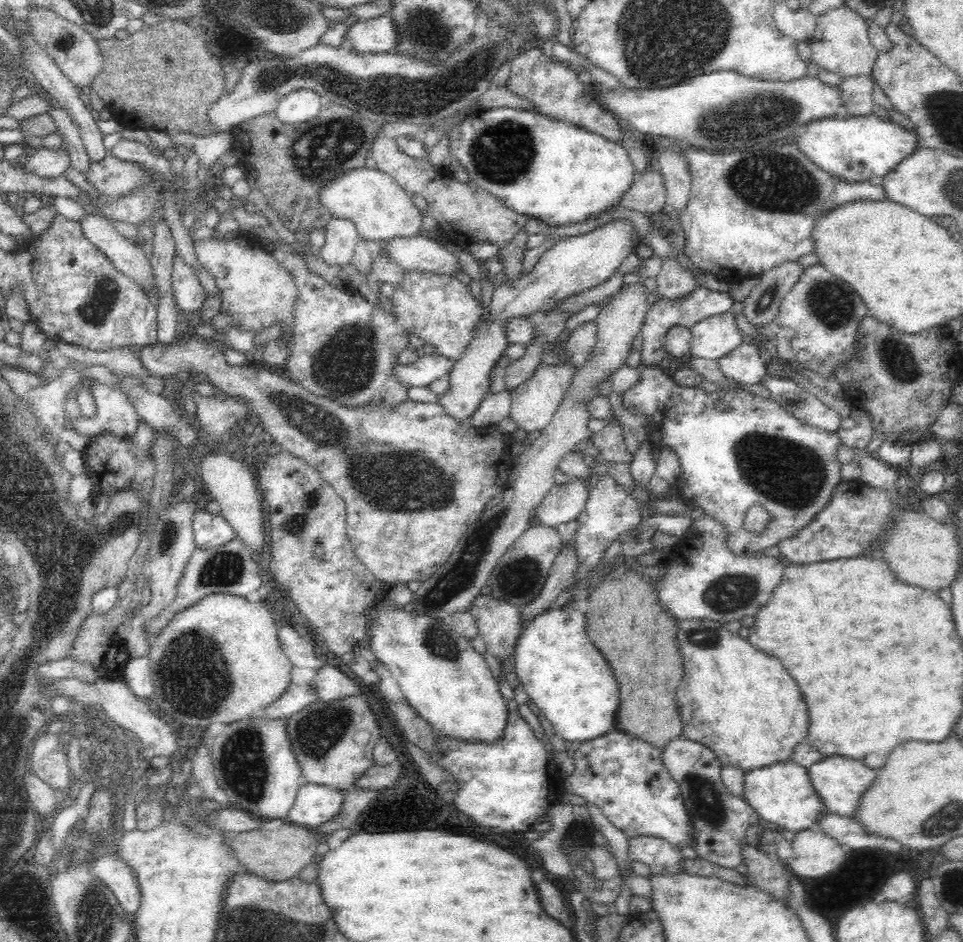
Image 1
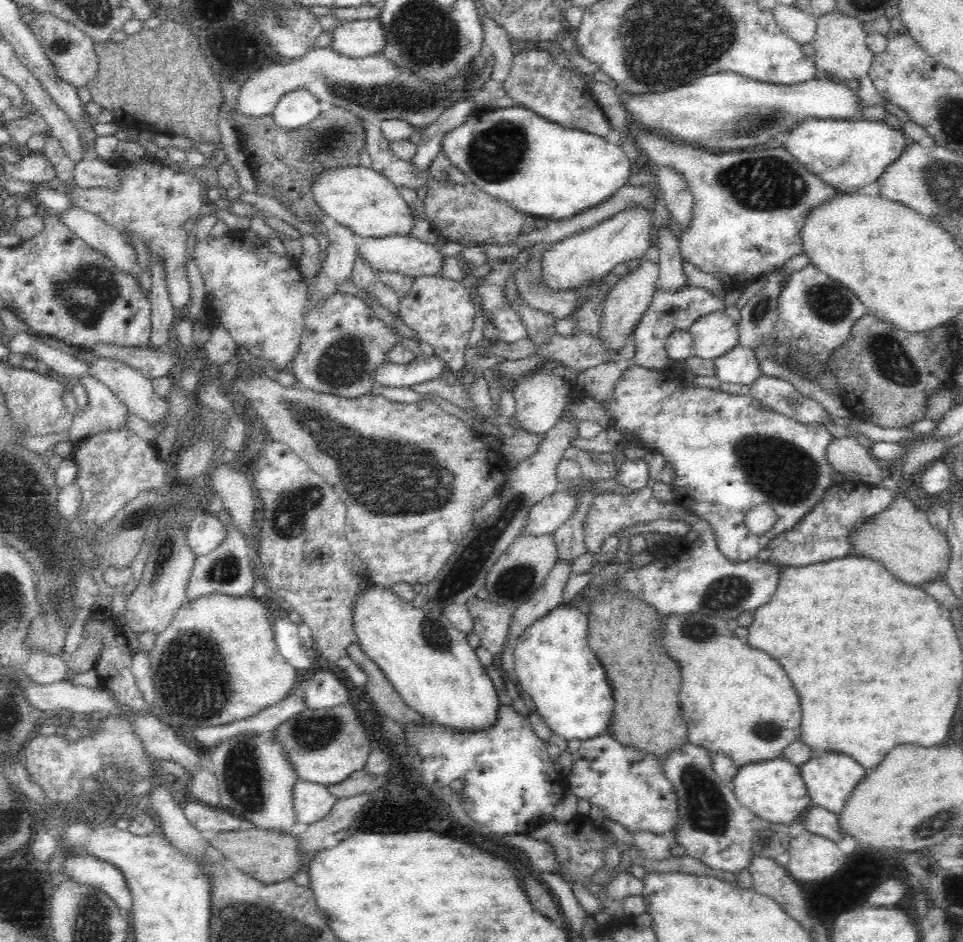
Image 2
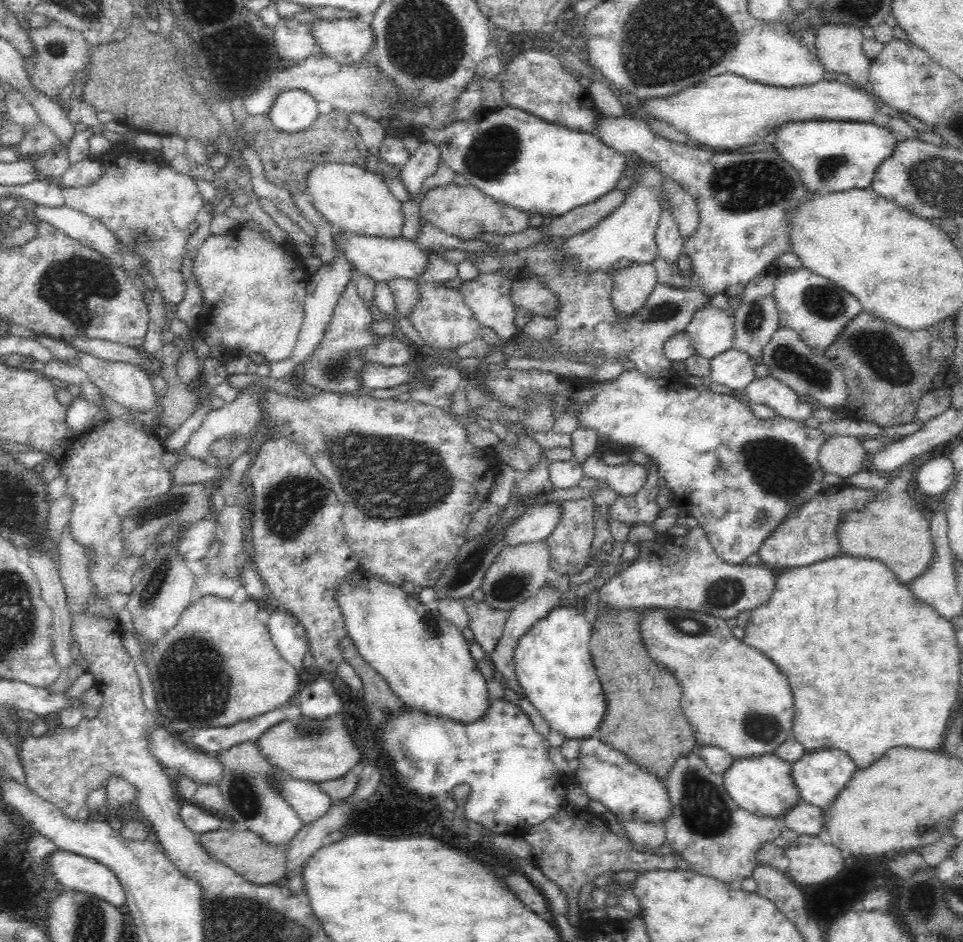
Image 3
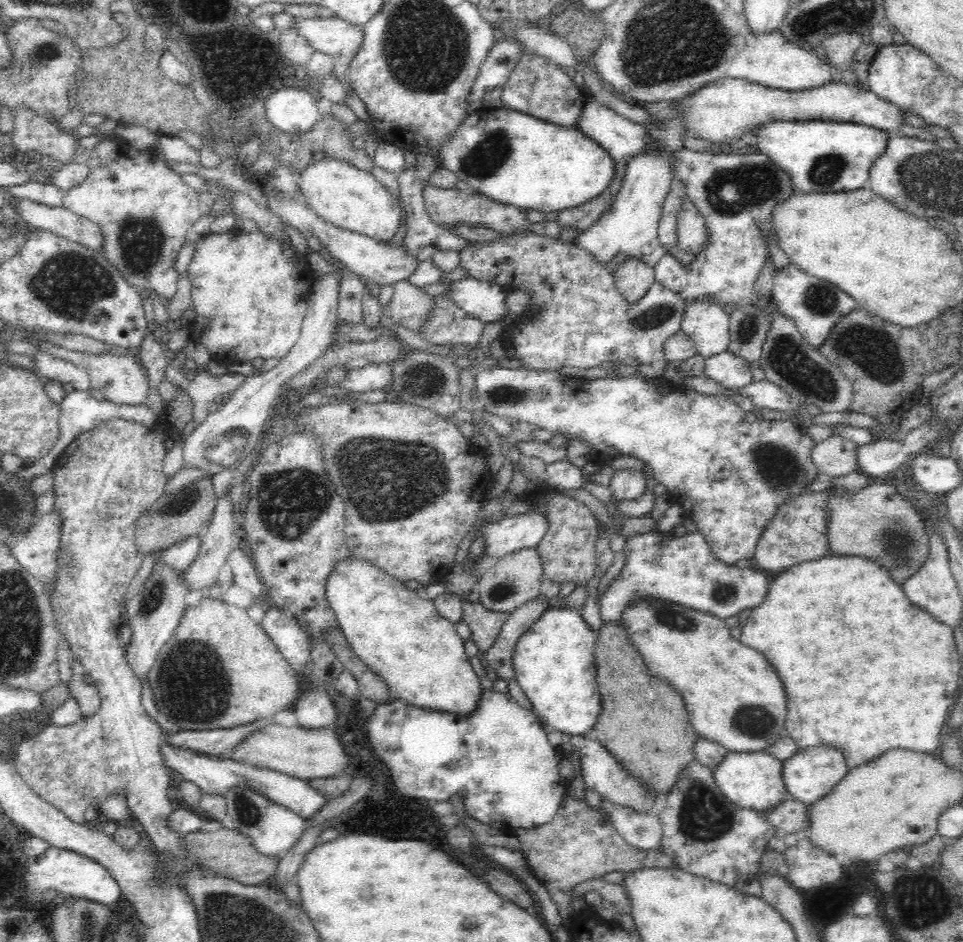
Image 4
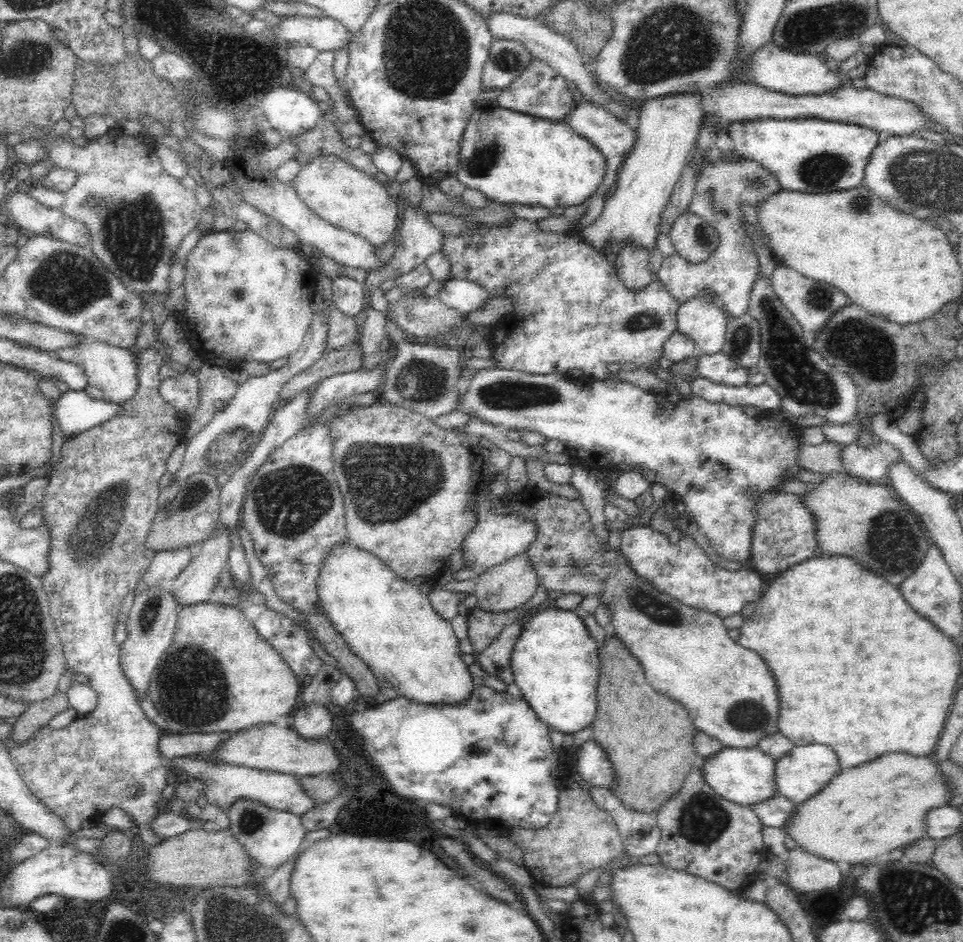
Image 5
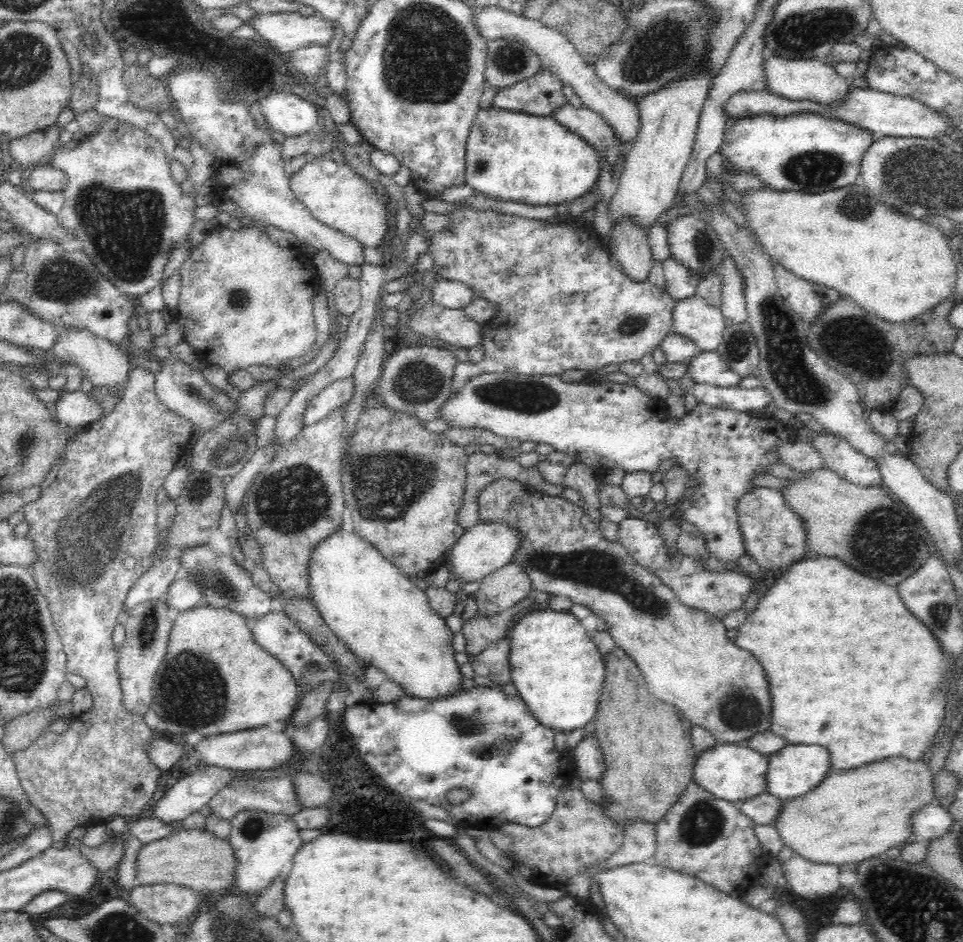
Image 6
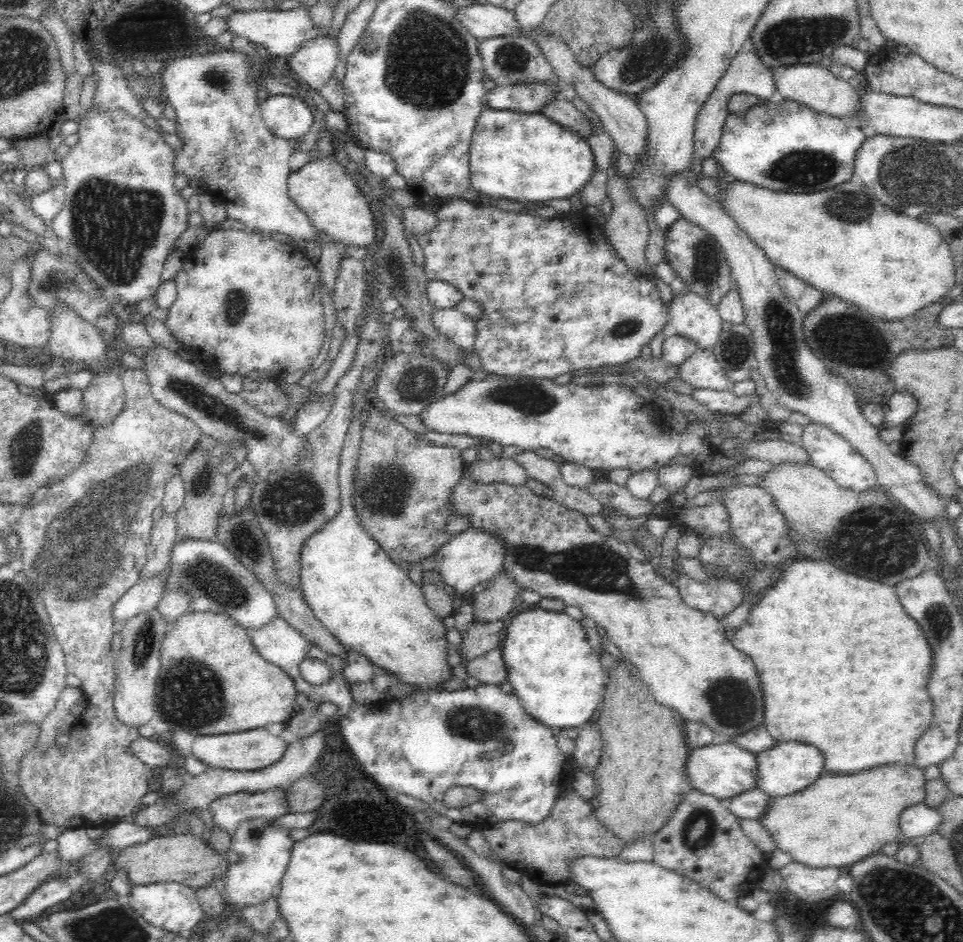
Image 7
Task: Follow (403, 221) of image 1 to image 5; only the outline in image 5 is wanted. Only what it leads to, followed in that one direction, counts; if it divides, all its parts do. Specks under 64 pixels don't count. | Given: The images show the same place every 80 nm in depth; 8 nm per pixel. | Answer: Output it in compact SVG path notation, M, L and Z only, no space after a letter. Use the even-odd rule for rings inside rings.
M333 154L322 155L301 166L291 184L304 204L322 220L346 229L369 241L375 248L390 241L396 230L398 208L386 194L386 188L377 178L356 170L343 158Z

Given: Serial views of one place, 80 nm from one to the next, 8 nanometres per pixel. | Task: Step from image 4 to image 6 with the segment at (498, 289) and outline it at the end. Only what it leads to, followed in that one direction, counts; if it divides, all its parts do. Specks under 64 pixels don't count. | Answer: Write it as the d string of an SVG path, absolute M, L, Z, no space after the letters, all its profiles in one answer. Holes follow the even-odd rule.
M436 278L429 287L429 290L430 302L451 309L462 309L475 297L472 289L469 289L458 281L446 279Z

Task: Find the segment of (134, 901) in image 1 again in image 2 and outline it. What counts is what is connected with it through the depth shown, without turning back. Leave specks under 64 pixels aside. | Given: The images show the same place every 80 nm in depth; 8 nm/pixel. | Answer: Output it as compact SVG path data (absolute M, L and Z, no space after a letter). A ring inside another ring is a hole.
M67 855L62 866L64 874L68 877L102 887L123 911L132 909L134 904L132 889L128 887L128 881L122 870L112 863L94 855Z

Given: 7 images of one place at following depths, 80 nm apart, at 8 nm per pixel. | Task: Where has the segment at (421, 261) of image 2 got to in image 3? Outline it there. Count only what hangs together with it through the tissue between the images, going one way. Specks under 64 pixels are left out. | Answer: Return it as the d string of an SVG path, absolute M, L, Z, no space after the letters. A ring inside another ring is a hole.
M343 231L342 236L333 236L336 247L342 247L347 253L352 268L360 273L374 277L375 281L387 281L389 278L406 277L416 279L422 276L431 263L431 252L422 247L416 239L408 240L399 237L358 236Z

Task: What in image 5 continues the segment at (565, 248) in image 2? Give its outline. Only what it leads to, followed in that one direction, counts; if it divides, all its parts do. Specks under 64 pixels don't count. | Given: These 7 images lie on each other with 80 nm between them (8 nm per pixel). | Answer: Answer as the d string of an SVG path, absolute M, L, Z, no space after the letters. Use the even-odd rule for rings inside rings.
M694 91L658 96L657 99L642 102L638 112L640 122L637 127L637 140L618 170L618 187L606 197L602 214L596 221L578 232L584 243L602 254L612 242L624 242L624 247L643 247L650 252L649 265L653 280L658 280L657 272L665 259L657 250L658 225L695 146L701 125L699 121L703 116L703 109L700 107L702 97L702 92Z

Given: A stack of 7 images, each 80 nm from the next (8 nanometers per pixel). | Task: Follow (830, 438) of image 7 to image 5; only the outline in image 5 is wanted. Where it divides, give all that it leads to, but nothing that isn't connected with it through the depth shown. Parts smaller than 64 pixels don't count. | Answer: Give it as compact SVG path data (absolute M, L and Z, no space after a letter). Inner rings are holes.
M877 440L870 448L850 444L841 449L843 473L859 483L883 485L888 468L901 460L899 450Z

